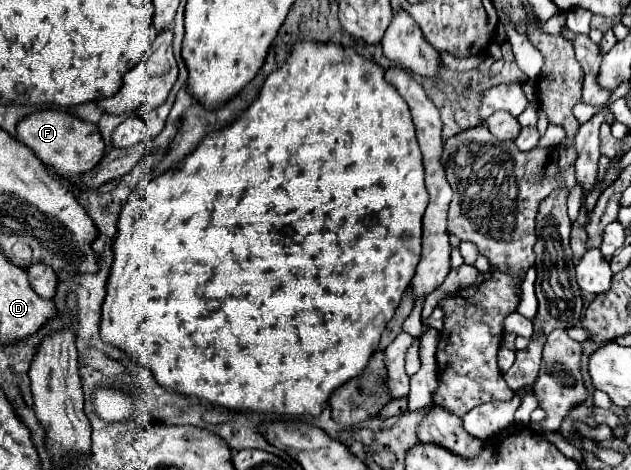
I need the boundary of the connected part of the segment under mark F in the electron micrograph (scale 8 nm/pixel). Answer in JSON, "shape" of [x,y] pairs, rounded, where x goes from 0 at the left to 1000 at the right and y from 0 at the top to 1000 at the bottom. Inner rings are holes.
{"shape":[[[71,232],[71,236],[40,249],[27,266],[27,296],[36,309],[43,309],[71,351],[84,355],[100,377],[144,364],[166,330],[166,304],[157,287],[154,266],[135,262],[135,257],[128,257],[109,240],[90,236],[90,232]]]}

